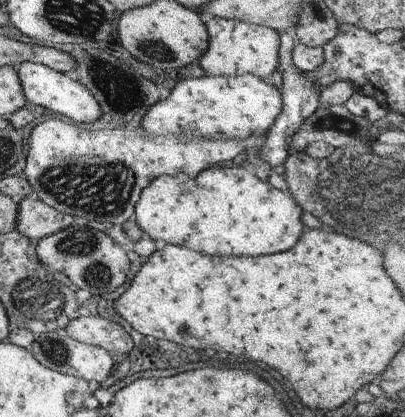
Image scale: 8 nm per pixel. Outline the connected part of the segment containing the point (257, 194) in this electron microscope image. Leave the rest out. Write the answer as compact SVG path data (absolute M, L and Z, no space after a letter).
M236 162L208 167L205 171L199 172L195 179L182 173L155 178L142 190L135 204L134 217L144 234L155 241L162 240L166 244L186 247L202 254L206 252L206 255L260 256L260 254L286 252L294 248L294 244L298 242L298 238L306 228L302 224L302 213L304 210L289 191L283 192L269 182L262 182L250 167L244 167L242 163Z

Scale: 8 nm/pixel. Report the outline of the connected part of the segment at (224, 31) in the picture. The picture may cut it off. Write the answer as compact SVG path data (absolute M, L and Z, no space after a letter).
M220 17L208 18L205 25L209 34L209 47L198 62L207 75L256 75L269 81L279 66L279 32L264 25Z

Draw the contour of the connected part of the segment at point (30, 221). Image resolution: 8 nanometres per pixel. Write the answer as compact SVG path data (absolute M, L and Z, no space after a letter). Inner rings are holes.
M34 195L23 198L18 206L16 229L35 242L73 224L73 216L58 214Z

